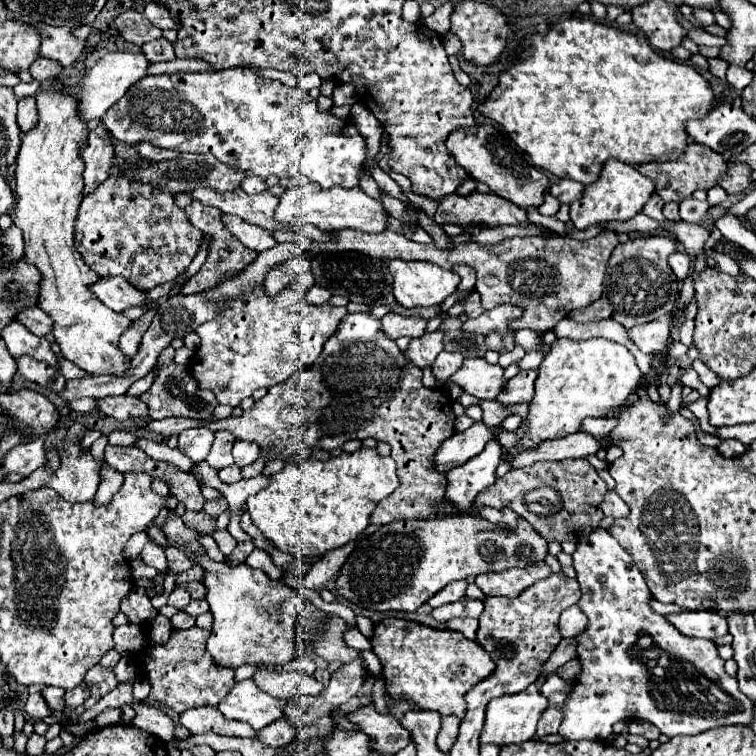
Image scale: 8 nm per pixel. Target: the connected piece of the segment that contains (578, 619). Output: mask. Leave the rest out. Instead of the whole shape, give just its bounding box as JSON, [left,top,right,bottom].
[559,605,587,639]

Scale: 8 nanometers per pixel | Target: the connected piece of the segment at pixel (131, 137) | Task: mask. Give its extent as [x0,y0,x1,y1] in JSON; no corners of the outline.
[103,67,367,189]

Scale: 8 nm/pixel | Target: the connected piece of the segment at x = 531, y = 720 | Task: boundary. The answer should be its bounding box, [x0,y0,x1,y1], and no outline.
[479,685,547,747]

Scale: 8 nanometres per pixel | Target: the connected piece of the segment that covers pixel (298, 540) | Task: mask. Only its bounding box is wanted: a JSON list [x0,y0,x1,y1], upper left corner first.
[247,447,399,557]

